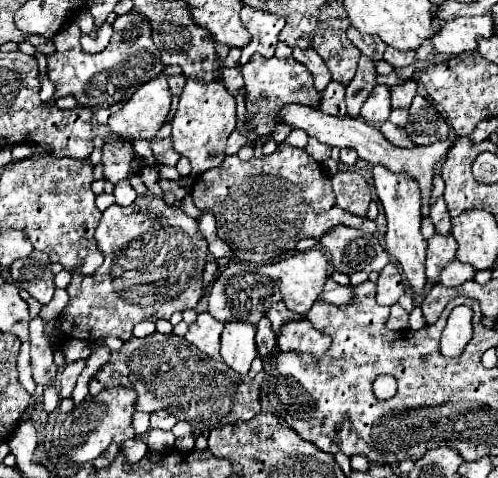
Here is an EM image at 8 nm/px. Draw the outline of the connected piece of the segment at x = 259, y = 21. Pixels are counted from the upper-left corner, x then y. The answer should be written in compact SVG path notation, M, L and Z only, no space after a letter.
M245 5L241 9L241 21L249 29L253 39L247 47L243 47L239 65L245 65L253 53L261 53L263 57L273 57L275 47L279 43L279 33L285 27L285 19L279 15Z

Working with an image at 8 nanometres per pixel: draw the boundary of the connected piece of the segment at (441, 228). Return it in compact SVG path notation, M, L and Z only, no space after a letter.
M439 197L433 205L431 205L431 219L435 225L437 233L447 233L451 229L451 217L447 211L447 203L443 197Z

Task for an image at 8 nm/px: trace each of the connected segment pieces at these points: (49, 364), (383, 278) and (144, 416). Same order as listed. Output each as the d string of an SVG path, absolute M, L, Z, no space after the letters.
M41 317L31 319L29 331L31 331L31 367L33 367L33 379L37 385L51 387L55 385L57 365L53 363L53 345L47 341L45 333L47 321Z
M389 263L379 273L379 281L377 281L377 303L381 303L381 305L395 305L397 299L403 293L405 293L403 277L401 277L399 269L393 263Z
M137 411L137 413L133 415L133 427L135 427L135 431L137 431L137 437L145 435L150 429L150 414Z

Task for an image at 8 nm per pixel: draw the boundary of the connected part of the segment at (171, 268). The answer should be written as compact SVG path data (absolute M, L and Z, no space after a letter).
M147 191L145 195L137 195L137 199L133 201L133 205L129 207L119 207L119 205L111 205L103 217L101 217L101 223L95 231L95 239L97 239L97 249L103 253L105 261L103 265L93 273L93 275L83 275L79 271L73 271L73 279L67 287L67 293L69 293L69 303L67 307L61 311L59 315L59 329L63 333L65 339L83 339L83 341L89 341L89 343L99 343L107 337L119 337L121 341L129 341L133 337L133 327L139 323L139 321L159 321L159 319L169 319L175 311L185 311L185 309L193 309L201 295L203 295L203 269L205 269L205 257L207 257L207 241L205 237L199 233L199 223L197 219L189 217L181 207L177 205L167 205L163 197L159 195L153 195L151 191Z

